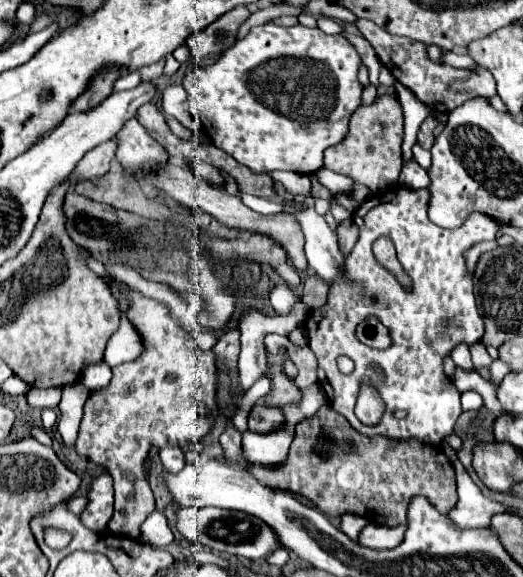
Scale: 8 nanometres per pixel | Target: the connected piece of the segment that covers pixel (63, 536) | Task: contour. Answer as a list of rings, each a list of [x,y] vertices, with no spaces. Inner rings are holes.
[[[51,528],[51,530],[45,532],[45,542],[47,542],[49,548],[55,548],[55,550],[65,548],[69,544],[69,540],[71,540],[71,536],[67,532],[63,532],[63,530],[53,530]]]

